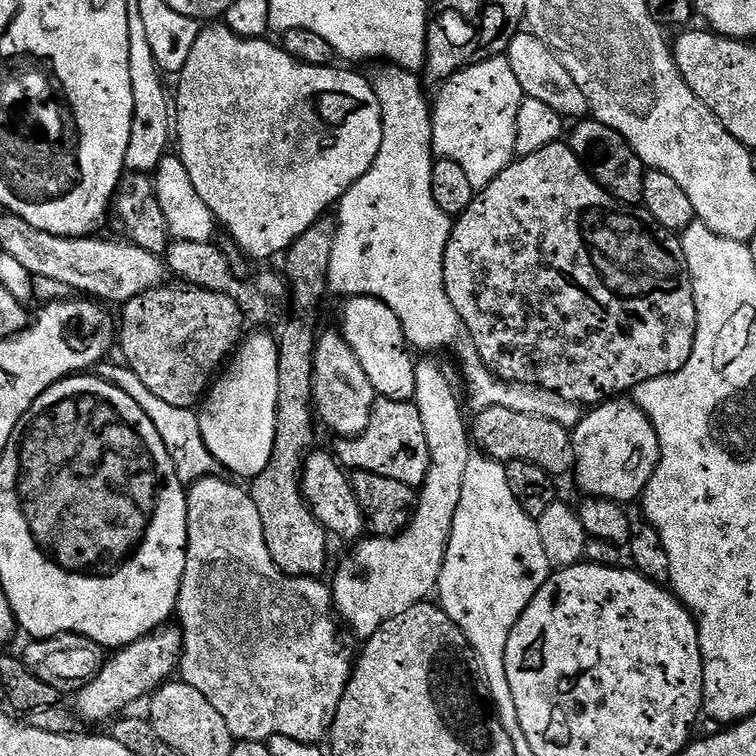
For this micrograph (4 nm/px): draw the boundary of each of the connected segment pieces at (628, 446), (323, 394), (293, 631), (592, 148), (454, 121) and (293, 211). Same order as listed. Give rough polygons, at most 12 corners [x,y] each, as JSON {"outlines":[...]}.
{"outlines":[[[609,398],[571,433],[585,497],[625,506],[660,461],[635,399]],[[339,331],[316,341],[312,399],[340,438],[366,430],[378,399]],[[187,489],[178,669],[237,741],[321,743],[352,677],[332,590],[251,491]],[[595,118],[566,143],[618,202],[643,205],[646,171],[630,142]],[[507,55],[431,101],[432,150],[477,190],[516,156],[526,98]],[[201,27],[174,140],[232,240],[287,252],[374,166],[371,79]]]}

